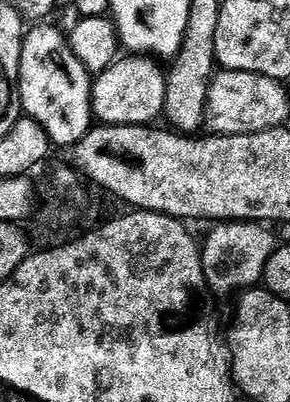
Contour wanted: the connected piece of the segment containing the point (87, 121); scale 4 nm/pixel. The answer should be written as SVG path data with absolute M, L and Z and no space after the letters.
M35 24L23 35L17 97L22 113L44 128L54 147L73 148L93 124L92 75L73 56L69 38L52 24Z

